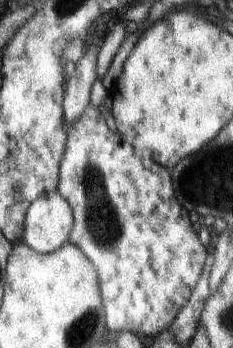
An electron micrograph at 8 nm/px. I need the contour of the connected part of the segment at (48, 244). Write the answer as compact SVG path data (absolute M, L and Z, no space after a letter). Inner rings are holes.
M53 191L37 197L29 205L21 242L36 253L49 254L70 242L74 226L72 205Z

